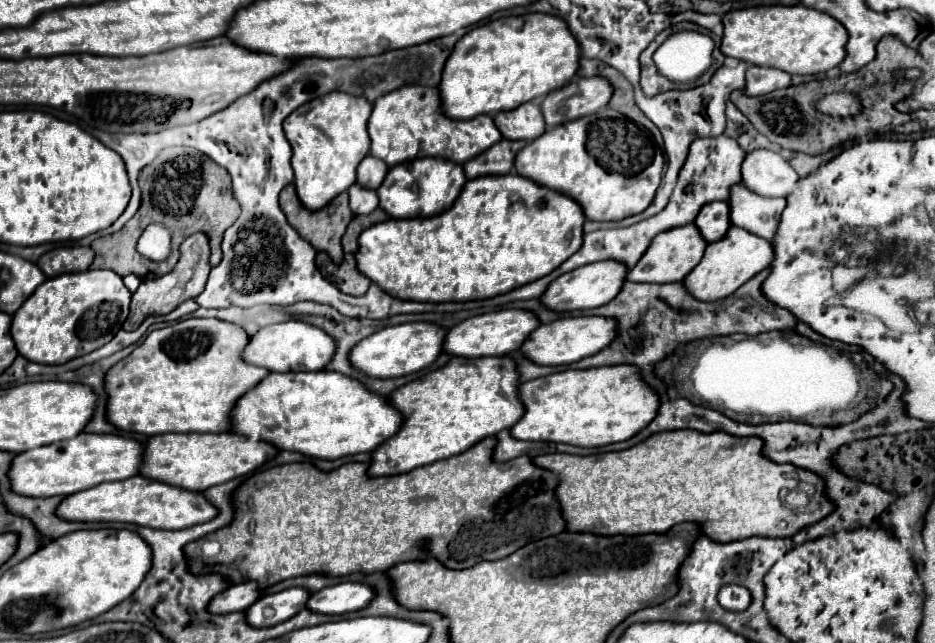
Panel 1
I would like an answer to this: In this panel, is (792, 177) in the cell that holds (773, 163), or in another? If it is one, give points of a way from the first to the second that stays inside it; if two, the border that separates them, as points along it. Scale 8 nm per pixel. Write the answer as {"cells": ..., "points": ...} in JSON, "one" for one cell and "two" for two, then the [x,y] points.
{"cells":"one","points":[[783,171]]}

